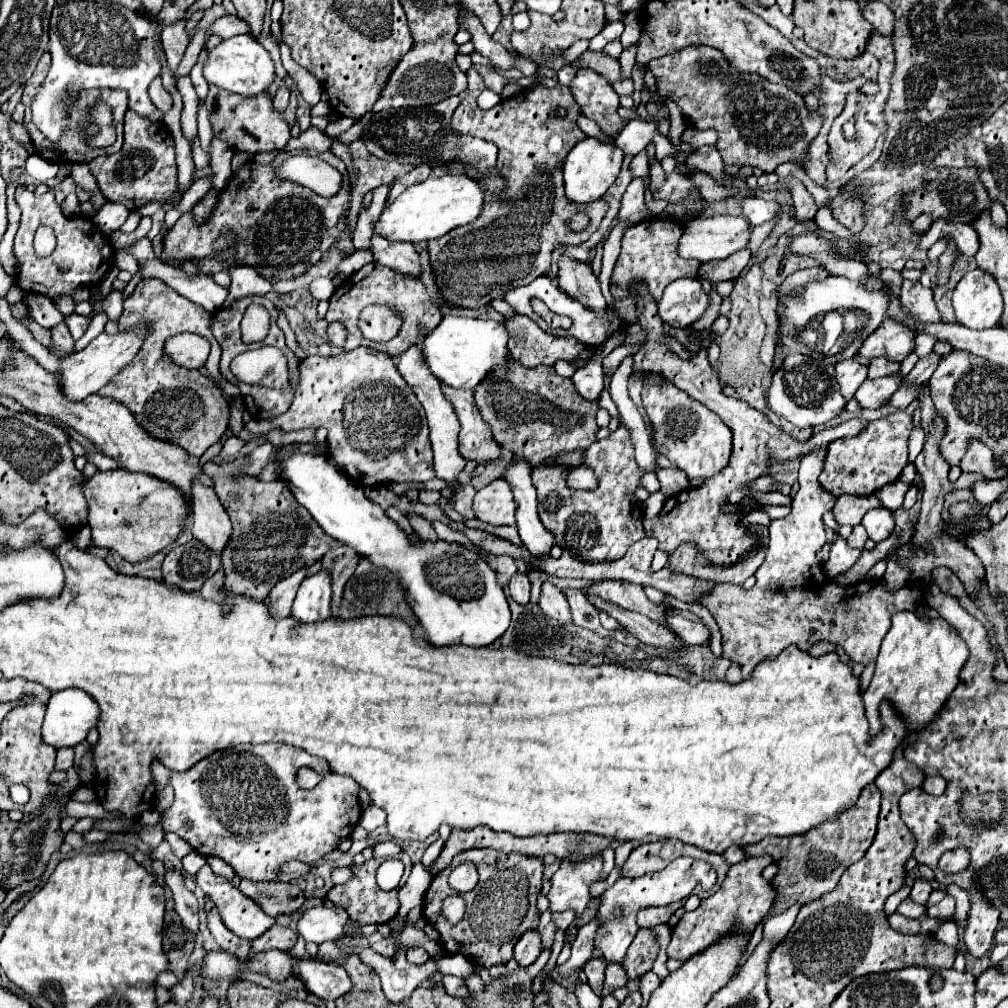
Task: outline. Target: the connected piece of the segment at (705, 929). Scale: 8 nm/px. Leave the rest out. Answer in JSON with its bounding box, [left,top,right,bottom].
[668,857,774,961]

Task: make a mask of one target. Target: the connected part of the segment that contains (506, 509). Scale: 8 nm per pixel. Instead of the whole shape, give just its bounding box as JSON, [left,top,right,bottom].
[474,479,516,525]

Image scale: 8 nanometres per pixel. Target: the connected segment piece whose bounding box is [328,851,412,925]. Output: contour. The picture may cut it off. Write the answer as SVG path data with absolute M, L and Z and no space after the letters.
M402 851L398 855L400 861L404 861L406 869L404 869L404 877L400 879L400 885L392 891L382 891L376 883L376 869L380 867L382 859L368 859L364 865L352 865L354 869L354 879L348 881L346 885L334 885L330 891L328 891L328 899L340 907L344 907L350 915L350 919L358 925L364 925L364 923L390 923L394 917L396 917L396 911L398 911L398 889L406 883L408 875L410 875L410 869L412 869L412 863L410 863L410 857Z

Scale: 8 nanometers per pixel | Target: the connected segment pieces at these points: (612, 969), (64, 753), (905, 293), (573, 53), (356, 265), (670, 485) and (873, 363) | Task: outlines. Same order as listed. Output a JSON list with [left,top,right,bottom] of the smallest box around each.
[[602,963,628,995],[56,749,74,771],[898,281,942,323],[564,39,588,61],[338,249,372,275],[656,469,690,495],[868,357,900,379]]

